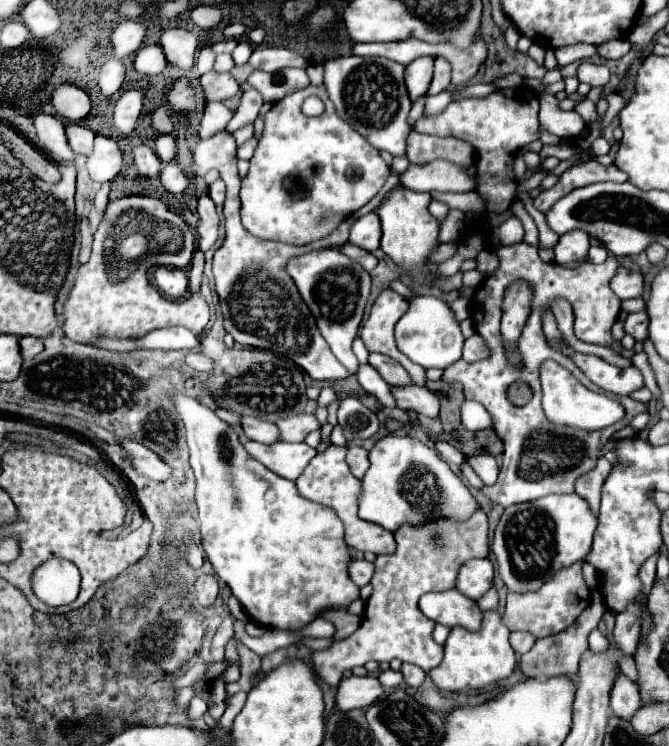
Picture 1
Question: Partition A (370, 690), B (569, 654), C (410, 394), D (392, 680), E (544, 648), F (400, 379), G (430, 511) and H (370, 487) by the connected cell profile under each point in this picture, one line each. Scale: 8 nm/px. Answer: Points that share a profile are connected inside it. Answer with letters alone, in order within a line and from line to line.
A
B E
C
D
F
G H

